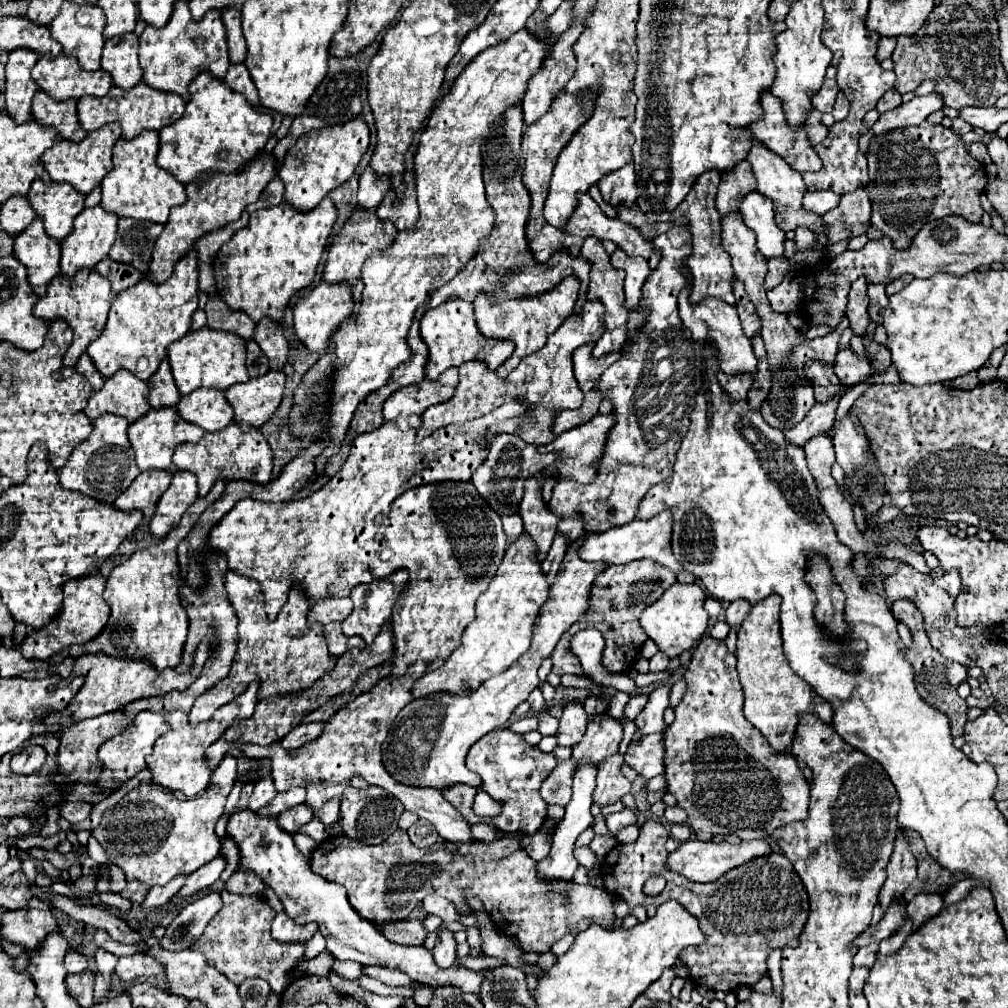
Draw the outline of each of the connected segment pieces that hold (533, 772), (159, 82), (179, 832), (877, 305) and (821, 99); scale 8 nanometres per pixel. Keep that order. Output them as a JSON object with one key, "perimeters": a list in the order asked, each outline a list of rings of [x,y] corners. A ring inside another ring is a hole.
{"perimeters":[[[[494,729],[482,739],[478,739],[468,751],[468,769],[476,771],[482,777],[482,791],[488,793],[494,801],[502,803],[502,813],[496,817],[480,817],[472,811],[474,797],[478,793],[476,787],[450,787],[442,795],[468,819],[468,823],[488,823],[506,833],[536,833],[546,819],[546,801],[540,797],[538,789],[542,781],[556,767],[556,759],[552,753],[544,753],[538,747],[532,747],[524,741],[520,733],[510,729]]],[[[178,1],[176,7],[174,7],[174,13],[172,13],[172,19],[168,21],[166,27],[162,29],[156,29],[152,25],[148,25],[140,37],[140,67],[144,69],[144,83],[158,89],[158,91],[170,91],[170,93],[176,93],[180,95],[186,103],[190,99],[190,93],[188,93],[188,85],[190,81],[202,73],[202,71],[208,71],[212,73],[214,77],[222,79],[230,67],[230,59],[228,59],[228,47],[226,47],[226,31],[224,31],[224,25],[222,25],[222,19],[220,19],[220,11],[208,11],[206,17],[200,21],[200,23],[194,23],[192,21],[192,15],[188,11],[188,3],[186,1]],[[196,39],[204,39],[204,45],[196,45]]],[[[226,755],[212,771],[212,779],[204,793],[194,799],[178,801],[174,793],[162,791],[146,783],[136,785],[118,805],[104,811],[98,827],[90,833],[106,851],[106,865],[118,865],[126,881],[138,879],[146,885],[166,885],[178,875],[190,875],[202,865],[210,863],[220,853],[220,841],[214,825],[220,819],[226,797],[236,781],[236,759]]],[[[872,283],[868,287],[868,297],[870,297],[870,307],[868,307],[868,313],[870,313],[870,319],[880,325],[882,323],[882,315],[880,315],[880,309],[884,309],[888,305],[888,295],[886,295],[886,285],[884,283]]],[[[836,79],[832,81],[824,81],[824,87],[812,97],[812,105],[822,111],[822,113],[832,113],[832,107],[834,107],[834,99],[838,95],[840,87],[836,83]]]]}

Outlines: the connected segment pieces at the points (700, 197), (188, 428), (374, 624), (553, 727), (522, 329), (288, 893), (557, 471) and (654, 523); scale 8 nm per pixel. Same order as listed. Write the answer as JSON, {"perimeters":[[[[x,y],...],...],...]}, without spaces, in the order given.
{"perimeters":[[[[706,171],[702,173],[696,183],[690,189],[690,195],[672,211],[674,219],[676,217],[688,217],[690,225],[690,235],[692,235],[692,253],[686,259],[688,269],[694,275],[694,287],[690,295],[690,303],[700,303],[706,297],[718,297],[730,305],[734,305],[734,293],[732,293],[732,265],[728,259],[728,253],[722,249],[722,239],[720,239],[720,215],[714,207],[716,191],[720,183],[720,173],[716,171]]],[[[172,407],[152,409],[136,423],[130,423],[130,427],[128,427],[128,439],[134,449],[138,469],[140,471],[168,471],[172,475],[178,471],[176,465],[172,463],[174,449],[182,443],[198,443],[202,439],[202,435],[204,435],[204,431],[200,431],[200,427],[180,419],[180,415],[176,415],[176,409],[172,409]]],[[[396,571],[394,575],[386,577],[386,579],[376,579],[374,583],[370,585],[358,585],[352,589],[350,593],[350,599],[354,601],[354,611],[352,615],[342,623],[342,631],[346,637],[352,637],[352,635],[358,635],[366,641],[366,645],[370,645],[374,641],[374,637],[380,633],[380,629],[390,623],[392,619],[392,609],[396,605],[396,599],[404,593],[408,585],[408,571]]],[[[544,709],[536,711],[536,715],[540,715],[540,717],[538,717],[538,731],[543,736],[556,736],[559,728],[559,720],[554,717],[548,717],[548,715],[544,713]]],[[[566,277],[560,285],[556,285],[552,291],[538,295],[538,297],[524,297],[516,301],[504,301],[502,305],[492,305],[492,293],[480,293],[474,301],[474,315],[476,315],[476,325],[484,337],[490,339],[508,339],[514,341],[516,351],[514,355],[496,371],[500,377],[506,377],[512,369],[518,367],[518,363],[530,355],[536,353],[538,349],[544,347],[546,339],[550,333],[558,329],[560,323],[564,323],[566,317],[572,315],[574,303],[578,299],[578,289],[580,283],[576,277]]],[[[246,809],[230,817],[226,825],[226,833],[234,839],[234,843],[240,849],[240,867],[244,871],[254,873],[260,881],[264,881],[266,887],[274,889],[274,893],[278,895],[284,907],[284,913],[290,915],[294,923],[298,925],[318,923],[318,931],[326,939],[326,951],[336,959],[352,959],[362,965],[400,969],[408,973],[410,979],[430,987],[452,985],[452,987],[460,987],[462,991],[472,991],[472,993],[480,991],[482,975],[486,973],[486,969],[478,973],[456,965],[450,969],[440,969],[426,947],[406,947],[406,945],[390,943],[380,929],[376,929],[370,921],[362,919],[352,909],[344,887],[336,883],[328,883],[320,875],[312,873],[310,861],[296,849],[292,835],[288,835],[278,827],[276,819],[258,817],[256,813]]],[[[598,413],[592,421],[558,435],[554,443],[542,445],[538,451],[542,451],[542,453],[554,451],[556,453],[556,461],[548,467],[550,475],[554,475],[558,481],[560,479],[572,479],[572,481],[578,481],[578,483],[584,483],[584,485],[592,483],[596,479],[596,473],[598,473],[598,463],[602,459],[602,451],[604,451],[604,445],[606,445],[608,431],[614,427],[614,423],[616,423],[616,419],[614,419],[612,413],[608,413],[608,415]]],[[[666,509],[660,515],[652,517],[650,521],[634,519],[628,525],[614,527],[614,529],[608,529],[604,533],[586,535],[580,543],[580,547],[578,547],[578,555],[584,561],[602,561],[606,565],[624,565],[624,563],[638,561],[638,559],[652,559],[652,561],[656,561],[656,563],[660,563],[660,565],[664,565],[664,567],[668,567],[668,569],[678,574],[684,571],[684,568],[672,555],[670,537],[672,537],[672,515]]]]}

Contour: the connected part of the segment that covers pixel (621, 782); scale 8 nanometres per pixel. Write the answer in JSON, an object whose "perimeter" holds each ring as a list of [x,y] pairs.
{"perimeter":[[[618,753],[612,759],[608,759],[608,763],[600,765],[598,781],[596,781],[596,789],[594,789],[594,797],[592,797],[592,801],[598,807],[616,803],[626,793],[630,793],[630,781],[620,773],[622,761],[624,761],[624,757]]]}

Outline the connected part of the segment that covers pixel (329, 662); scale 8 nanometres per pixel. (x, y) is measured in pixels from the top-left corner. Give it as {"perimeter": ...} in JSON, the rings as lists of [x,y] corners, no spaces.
{"perimeter":[[[234,571],[226,573],[226,591],[228,599],[236,611],[238,617],[238,651],[232,661],[230,675],[220,681],[214,689],[200,695],[188,713],[188,723],[198,725],[202,721],[208,721],[214,711],[228,701],[234,701],[240,693],[246,691],[246,687],[254,681],[260,683],[258,701],[268,699],[272,695],[290,695],[308,689],[316,679],[324,677],[330,667],[336,665],[334,657],[328,651],[326,639],[322,635],[322,627],[308,627],[306,615],[308,615],[308,597],[302,589],[292,587],[288,603],[278,613],[276,621],[268,621],[264,613],[264,599],[260,593],[260,585],[252,579],[246,579]]]}

